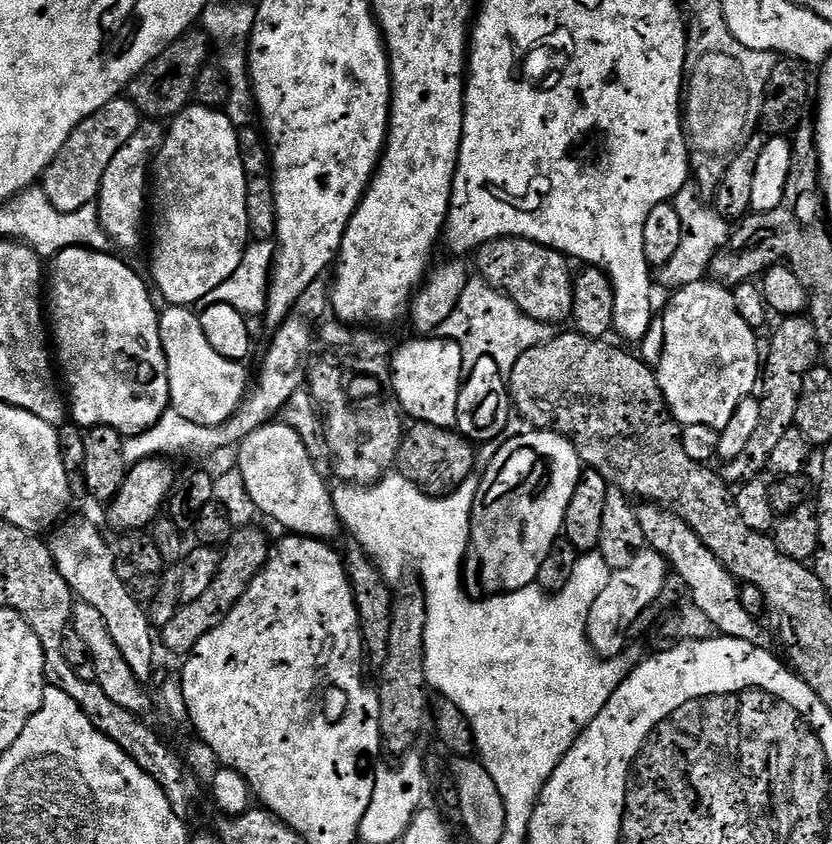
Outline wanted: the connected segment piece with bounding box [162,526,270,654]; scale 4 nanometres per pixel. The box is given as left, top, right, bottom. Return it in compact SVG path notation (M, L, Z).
M256 526L237 527L223 549L216 580L210 582L208 589L200 597L194 598L194 602L181 603L174 618L166 622L162 630L165 646L172 652L191 653L193 646L202 638L206 638L210 630L218 627L228 617L230 610L234 610L242 594L246 594L250 582L254 582L254 578L267 564L269 555L270 544L268 548L267 538L256 529Z

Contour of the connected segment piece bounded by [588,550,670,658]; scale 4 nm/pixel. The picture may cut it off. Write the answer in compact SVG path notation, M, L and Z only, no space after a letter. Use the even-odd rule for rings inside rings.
M641 550L630 566L613 571L606 582L606 590L598 594L588 615L588 640L597 656L620 656L626 651L624 639L629 639L634 618L638 618L638 614L658 598L658 594L662 594L662 586L669 574L667 560L651 550Z

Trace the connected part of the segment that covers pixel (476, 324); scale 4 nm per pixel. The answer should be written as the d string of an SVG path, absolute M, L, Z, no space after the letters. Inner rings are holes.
M509 297L500 300L496 310L498 312L492 312L496 316L486 316L490 312L482 312L484 316L476 316L480 312L470 312L468 316L452 312L448 319L437 328L437 335L441 339L454 341L462 350L463 370L466 374L472 372L478 358L492 357L498 362L504 378L508 379L512 376L514 365L522 354L536 345L551 340L554 335L551 325L530 318Z

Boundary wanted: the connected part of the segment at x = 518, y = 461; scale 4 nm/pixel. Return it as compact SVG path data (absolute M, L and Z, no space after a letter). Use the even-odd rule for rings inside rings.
M528 430L511 438L495 454L488 469L479 477L480 489L472 507L472 538L474 560L480 563L480 580L492 594L531 588L536 584L538 570L550 554L550 546L561 539L566 506L574 498L574 486L582 471L580 456L572 442L555 430Z

